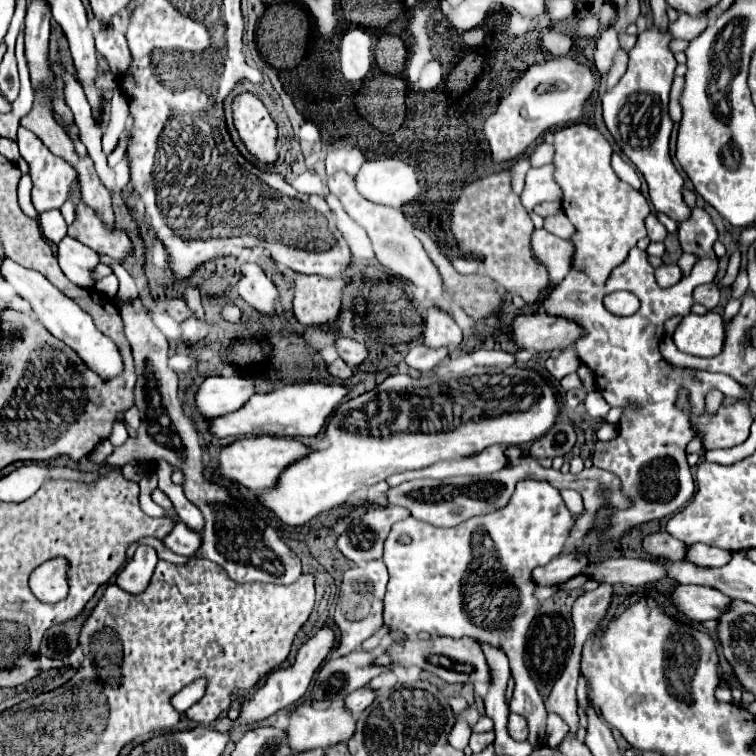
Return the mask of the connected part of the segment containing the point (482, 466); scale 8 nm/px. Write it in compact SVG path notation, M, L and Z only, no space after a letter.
M490 445L482 453L468 457L464 461L448 461L448 463L438 463L434 467L418 469L418 471L404 471L390 475L386 483L390 487L408 481L408 479L418 479L418 477L430 477L430 479L444 479L444 477L454 477L454 475L474 475L484 477L494 471L500 471L508 465L508 459L502 451L502 445Z

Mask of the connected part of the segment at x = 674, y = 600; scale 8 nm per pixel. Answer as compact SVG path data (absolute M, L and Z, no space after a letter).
M678 585L672 595L670 595L670 605L686 619L690 621L706 621L706 619L718 619L720 611L726 611L726 607L730 605L730 597L726 597L724 593L706 587L706 585Z

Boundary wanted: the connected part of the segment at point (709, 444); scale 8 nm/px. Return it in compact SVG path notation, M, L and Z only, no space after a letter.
M742 403L720 407L714 417L704 413L700 419L696 419L696 431L704 433L706 449L728 449L744 443L750 435L750 425L750 411Z

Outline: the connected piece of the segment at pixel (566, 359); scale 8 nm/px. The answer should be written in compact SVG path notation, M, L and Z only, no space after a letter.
M566 349L566 351L558 351L558 353L552 353L548 359L546 359L546 369L548 373L554 377L554 379L562 379L570 373L576 373L580 367L580 357L576 355L574 349Z

